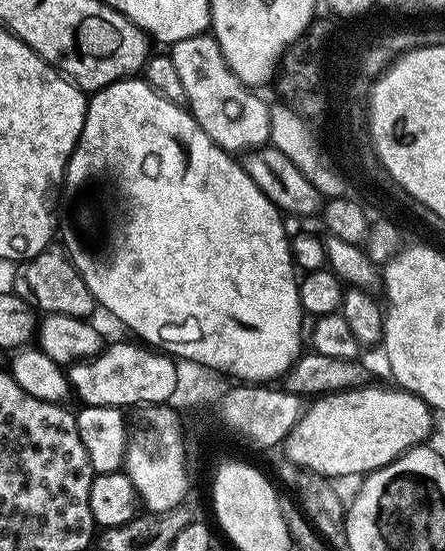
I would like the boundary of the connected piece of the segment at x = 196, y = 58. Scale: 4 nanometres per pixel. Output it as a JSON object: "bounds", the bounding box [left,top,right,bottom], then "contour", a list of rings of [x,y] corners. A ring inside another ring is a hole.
{"bounds":[169,33,270,155],"contour":[[[204,33],[191,39],[179,40],[169,49],[172,76],[185,92],[187,108],[203,131],[220,149],[230,155],[241,155],[244,149],[257,151],[270,140],[270,106],[256,97],[250,86],[237,78],[223,59],[216,38]]]}

